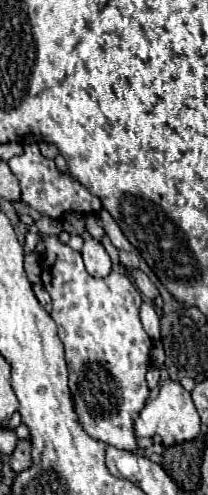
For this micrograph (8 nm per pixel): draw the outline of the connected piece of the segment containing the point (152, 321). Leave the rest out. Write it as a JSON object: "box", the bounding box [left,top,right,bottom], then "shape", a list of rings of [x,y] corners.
{"box":[141,304,161,340],"shape":[[[143,304],[143,306],[141,306],[141,322],[143,322],[145,332],[147,332],[153,340],[159,340],[159,326],[161,326],[161,322],[159,322],[159,316],[157,316],[157,312],[153,310],[153,306],[149,306],[149,304]]]}

